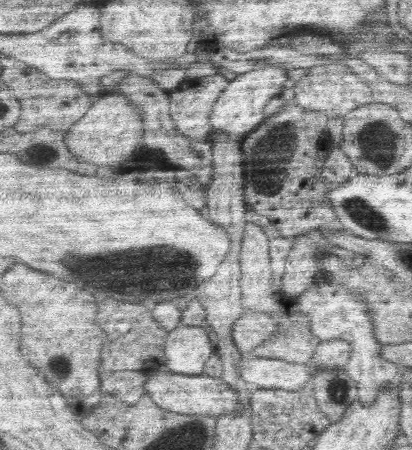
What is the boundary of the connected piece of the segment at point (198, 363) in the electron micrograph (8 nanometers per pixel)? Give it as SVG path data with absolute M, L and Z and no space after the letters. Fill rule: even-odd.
M180 324L167 333L164 352L165 360L170 364L163 364L163 369L181 375L199 375L214 349L210 345L206 325Z

